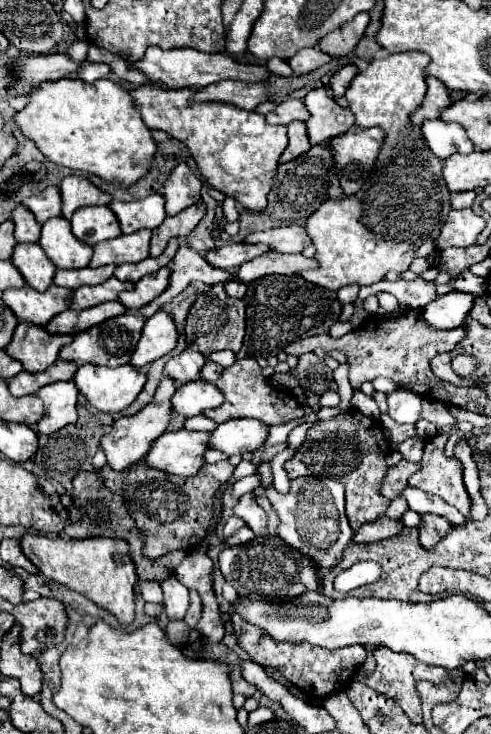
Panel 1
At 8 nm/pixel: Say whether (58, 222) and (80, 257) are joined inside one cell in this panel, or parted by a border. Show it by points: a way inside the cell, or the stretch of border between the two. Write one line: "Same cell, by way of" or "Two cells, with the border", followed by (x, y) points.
Same cell, by way of (70, 240)

